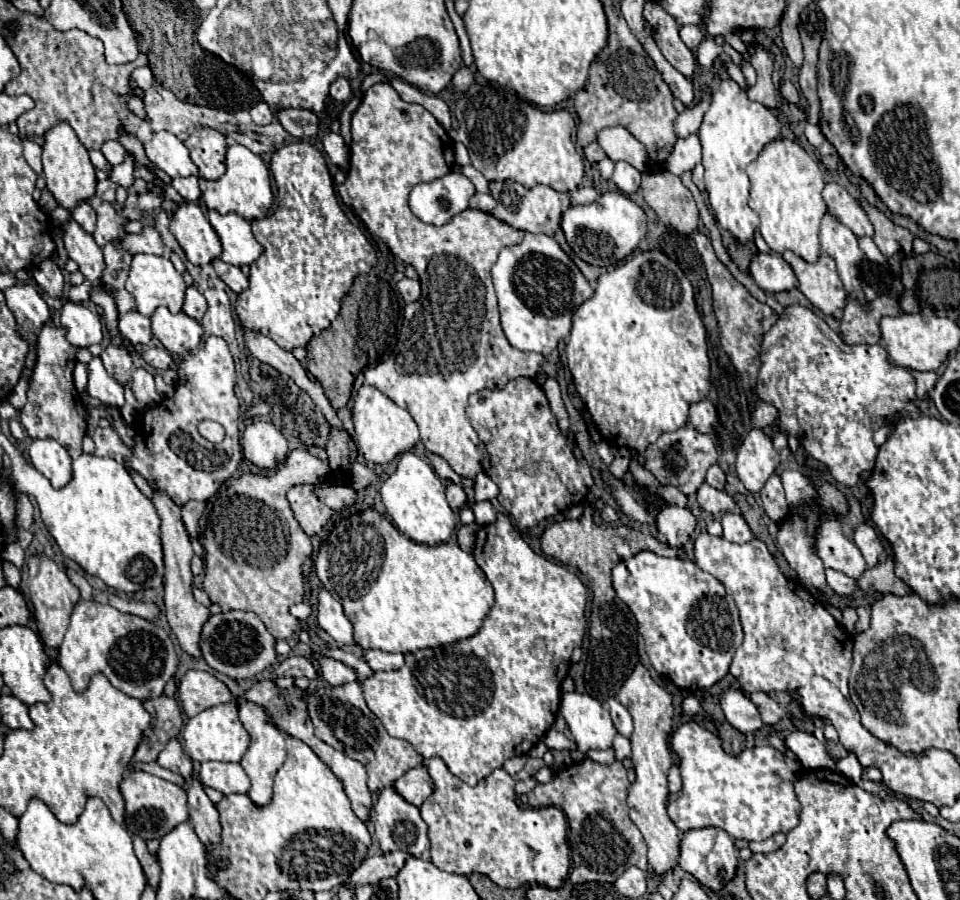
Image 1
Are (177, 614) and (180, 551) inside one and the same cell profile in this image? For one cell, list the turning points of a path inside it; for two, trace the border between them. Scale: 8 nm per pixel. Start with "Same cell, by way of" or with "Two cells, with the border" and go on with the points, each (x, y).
Same cell, by way of (186, 587)

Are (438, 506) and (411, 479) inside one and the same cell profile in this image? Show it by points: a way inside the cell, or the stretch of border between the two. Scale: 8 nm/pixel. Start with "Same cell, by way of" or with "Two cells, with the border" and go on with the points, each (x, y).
Same cell, by way of (425, 508)

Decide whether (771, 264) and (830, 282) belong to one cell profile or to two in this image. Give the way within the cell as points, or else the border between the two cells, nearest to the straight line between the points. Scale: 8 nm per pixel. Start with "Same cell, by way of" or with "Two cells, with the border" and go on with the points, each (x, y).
Two cells, with the border (781, 254), (781, 256), (784, 258), (784, 261), (786, 261), (786, 263), (788, 263), (788, 265), (792, 267), (794, 273), (796, 274), (797, 288)

